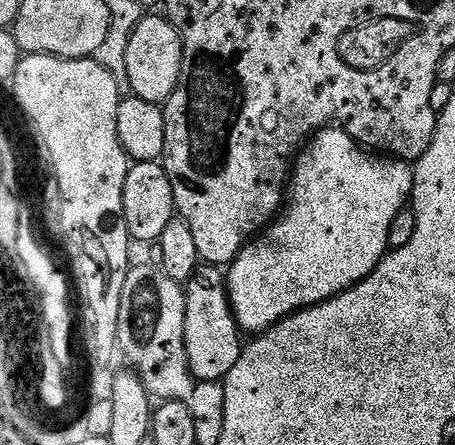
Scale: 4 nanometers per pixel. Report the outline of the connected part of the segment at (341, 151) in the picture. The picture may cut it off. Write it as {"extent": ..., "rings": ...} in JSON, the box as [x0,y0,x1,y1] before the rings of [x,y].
{"extent":[226,127,414,335],"rings":[[[335,127],[319,130],[300,150],[294,168],[290,173],[290,188],[286,193],[286,204],[282,212],[261,232],[252,238],[244,249],[236,257],[235,261],[226,269],[226,284],[228,286],[228,298],[232,304],[232,310],[236,316],[241,330],[248,335],[259,335],[274,327],[282,319],[289,317],[291,313],[297,313],[300,309],[309,309],[320,301],[328,301],[331,297],[344,293],[347,289],[353,289],[358,283],[365,281],[378,267],[378,263],[389,252],[388,240],[390,239],[390,227],[395,217],[406,209],[412,196],[412,175],[414,169],[407,161],[393,159],[387,155],[377,155],[375,152],[364,148],[360,142],[355,141],[349,133]]]}

